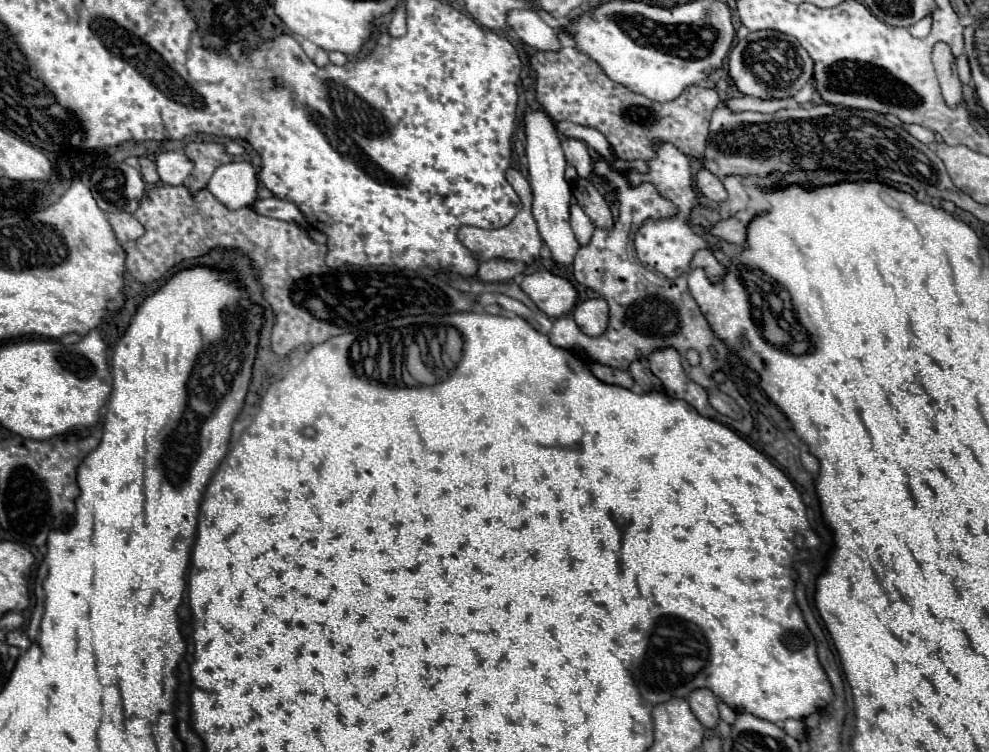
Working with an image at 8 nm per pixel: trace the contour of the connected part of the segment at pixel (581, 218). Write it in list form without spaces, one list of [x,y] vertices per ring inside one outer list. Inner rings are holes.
[[[571,205],[570,225],[580,245],[584,245],[586,241],[590,241],[590,237],[592,237],[592,233],[594,233],[594,225],[592,225],[592,221],[588,219],[588,215],[582,211],[580,205]]]

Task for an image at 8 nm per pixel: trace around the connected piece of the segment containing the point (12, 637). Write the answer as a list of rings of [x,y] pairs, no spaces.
[[[12,631],[10,635],[8,635],[8,639],[6,639],[10,645],[16,645],[16,647],[20,647],[22,651],[26,651],[28,647],[30,647],[30,639],[26,637],[26,633],[24,631]]]

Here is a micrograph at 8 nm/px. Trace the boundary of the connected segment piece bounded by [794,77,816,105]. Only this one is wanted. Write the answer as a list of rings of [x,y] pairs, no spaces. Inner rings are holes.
[[[812,77],[812,79],[794,95],[794,99],[796,99],[796,103],[800,103],[800,105],[808,105],[808,103],[814,99],[814,93],[816,93],[816,79]]]

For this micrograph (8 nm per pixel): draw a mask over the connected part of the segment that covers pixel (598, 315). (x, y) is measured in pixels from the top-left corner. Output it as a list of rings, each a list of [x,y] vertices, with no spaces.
[[[600,297],[577,303],[572,311],[572,317],[574,317],[576,325],[580,327],[580,331],[590,337],[602,335],[608,327],[608,319],[610,319],[608,305]]]

